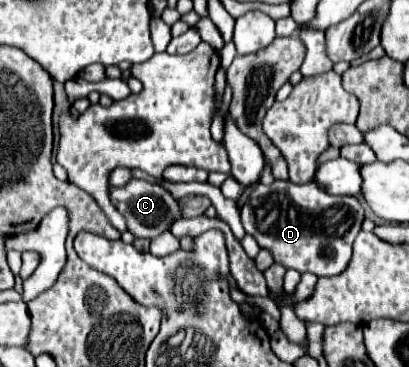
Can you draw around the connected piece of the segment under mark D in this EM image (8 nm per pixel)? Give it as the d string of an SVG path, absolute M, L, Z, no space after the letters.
M274 180L272 184L256 184L252 194L242 206L242 224L248 234L256 238L260 248L268 248L274 260L284 268L298 272L312 272L316 276L334 276L344 270L352 256L352 242L360 232L364 220L364 208L356 196L332 196L312 180L312 184L292 184L290 180Z

